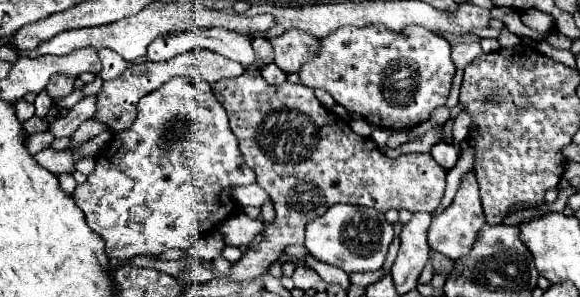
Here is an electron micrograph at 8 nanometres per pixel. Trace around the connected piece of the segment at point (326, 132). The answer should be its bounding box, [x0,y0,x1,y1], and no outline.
[212,69,446,281]

